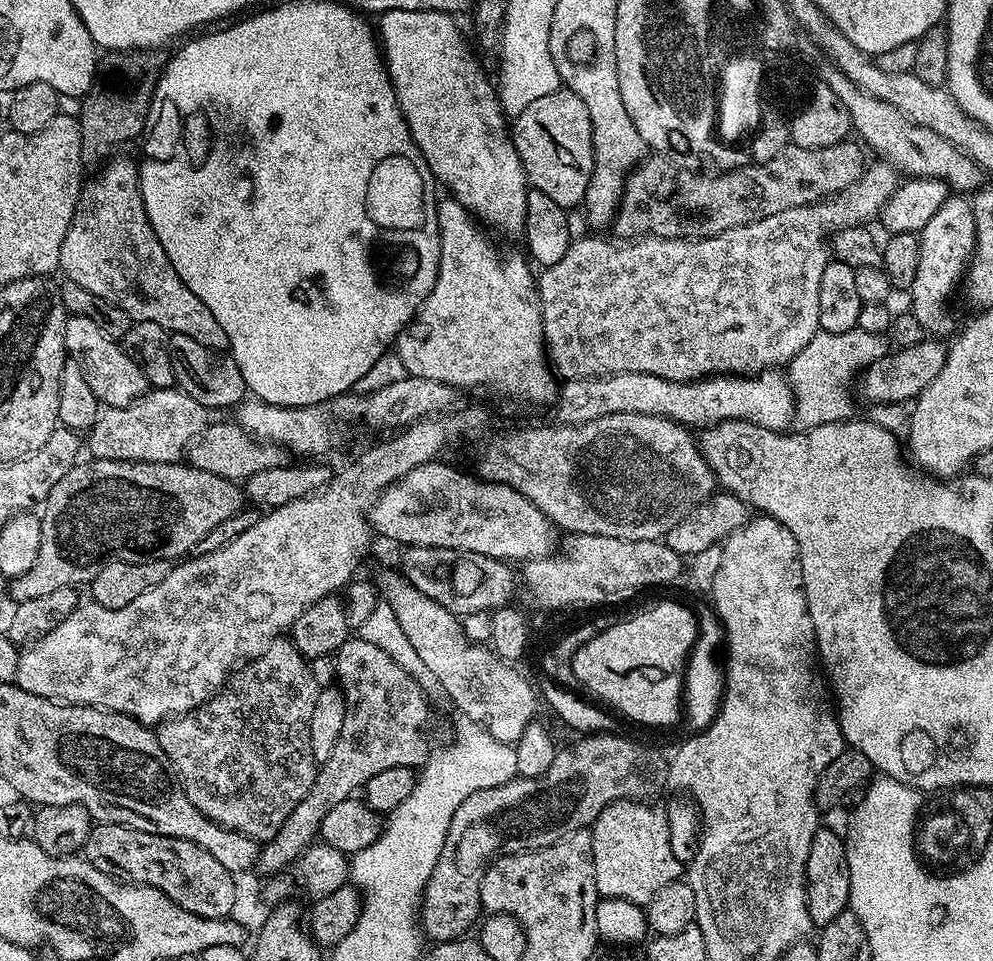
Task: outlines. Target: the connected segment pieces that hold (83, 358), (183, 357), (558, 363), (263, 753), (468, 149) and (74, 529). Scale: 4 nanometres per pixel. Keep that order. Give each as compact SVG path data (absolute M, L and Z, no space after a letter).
M69 315L64 347L69 357L79 360L86 374L86 382L90 382L90 390L94 390L101 405L110 408L126 408L139 396L149 391L150 385L147 378L131 356L117 341L108 337L106 330L101 330L96 323L90 322L90 318Z
M171 333L168 338L170 366L174 366L175 387L181 392L190 394L201 406L209 410L215 408L235 409L245 399L248 387L242 378L242 370L227 351L219 348L207 348L186 334Z
M887 162L875 163L869 163L865 167L854 186L842 190L834 197L821 200L819 204L791 208L782 214L774 214L770 218L762 218L738 226L734 230L726 230L717 236L707 236L701 240L667 240L665 236L607 240L604 234L588 234L592 236L584 236L581 240L580 237L573 239L566 254L562 254L562 259L554 262L554 266L544 268L541 271L542 274L539 273L538 276L542 322L544 323L544 346L555 375L561 381L566 381L589 376L614 376L617 372L645 372L667 380L695 382L721 374L747 376L757 372L776 370L787 365L820 330L818 290L822 287L822 272L826 270L830 259L830 230L858 228L872 222L868 220L875 221L880 215L880 209L894 194L898 183L896 168Z
M273 639L264 653L237 667L228 683L212 699L193 712L165 720L155 729L186 798L215 824L265 842L278 834L294 806L309 799L308 791L315 786L318 771L310 750L310 714L314 714L314 702L318 702L322 687L312 668L291 639Z
M424 9L390 10L380 14L378 22L378 43L392 80L396 101L433 176L443 187L445 184L452 191L449 193L481 225L519 237L526 222L526 198L530 191L526 170L522 166L522 158L518 158L497 89L493 81L492 84L488 81L475 54L468 49L459 26L455 24L457 21L446 13Z
M88 458L85 464L84 461L77 462L55 484L54 490L50 490L43 502L40 516L42 546L38 546L34 566L11 581L13 601L39 598L53 590L76 588L80 584L91 585L100 567L108 560L179 561L195 550L198 542L202 542L202 538L206 538L214 526L222 526L226 518L238 514L245 504L245 493L237 481L218 478L218 474L206 474L206 470L198 470L187 462L131 464L125 460L95 458Z

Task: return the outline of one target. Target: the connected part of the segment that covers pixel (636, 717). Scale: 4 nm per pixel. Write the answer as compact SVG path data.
M664 600L661 604L656 604L653 608L648 608L645 612L640 612L637 616L632 616L629 620L620 620L617 624L601 627L600 632L574 654L574 674L576 675L577 685L588 692L593 692L597 696L597 701L603 702L609 709L621 712L624 716L629 716L636 724L653 724L656 728L664 728L667 724L672 724L675 720L679 721L682 716L682 693L684 691L684 669L688 662L688 657L692 651L692 645L696 642L696 633L698 631L698 621L694 615L693 609L687 608L684 604L675 604L672 600Z

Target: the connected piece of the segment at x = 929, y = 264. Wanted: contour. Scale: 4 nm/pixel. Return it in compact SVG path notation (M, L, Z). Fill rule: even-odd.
M950 194L946 202L942 202L934 213L934 218L926 222L926 226L918 233L920 250L918 252L918 275L910 289L912 304L910 310L918 322L922 322L925 333L936 338L947 337L947 332L955 333L956 324L948 313L947 300L952 291L957 291L958 285L964 279L976 245L976 227L972 213L972 201L964 194Z

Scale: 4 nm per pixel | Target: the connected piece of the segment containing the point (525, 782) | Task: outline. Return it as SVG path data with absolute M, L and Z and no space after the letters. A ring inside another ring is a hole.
M597 732L595 734L584 734L579 737L573 748L561 747L556 753L553 765L550 766L544 774L538 778L520 776L517 779L506 782L497 788L487 788L486 790L478 790L474 794L470 794L470 798L466 798L466 802L462 802L462 806L458 806L458 810L454 810L454 818L450 822L450 830L446 834L446 842L442 846L442 854L438 854L438 862L434 866L434 874L430 874L428 885L424 888L424 899L420 906L419 923L422 925L422 932L425 937L428 936L432 942L443 942L446 940L455 940L463 937L464 932L472 923L475 925L481 919L482 909L480 907L480 883L484 877L484 871L488 869L489 864L493 860L505 854L519 854L522 852L534 852L538 848L545 848L554 842L558 842L566 834L576 832L579 828L588 828L598 818L598 814L602 814L602 810L616 800L638 800L643 801L645 798L652 798L656 791L662 789L668 783L668 765L669 761L664 760L651 748L648 744L639 744L636 740L627 740L624 736L618 736L612 732Z

